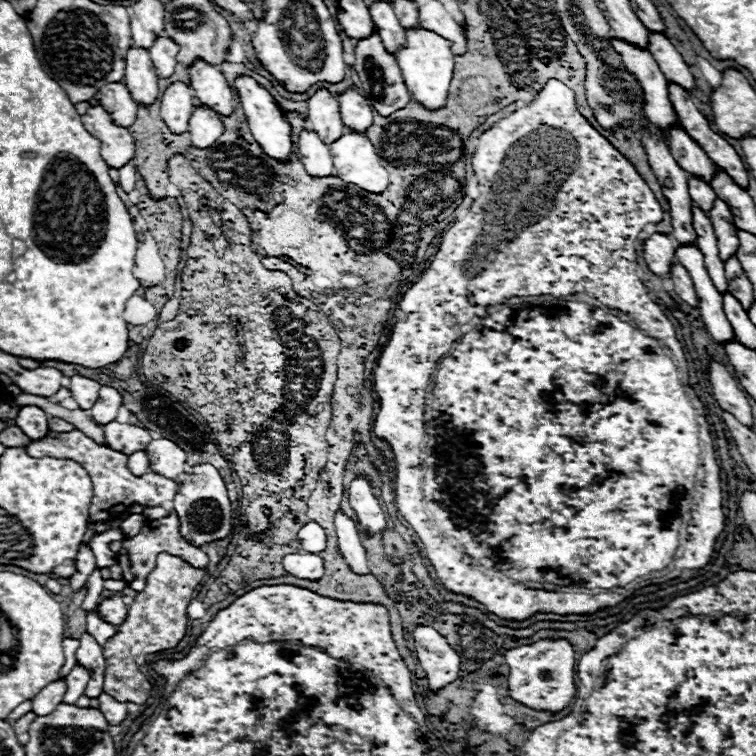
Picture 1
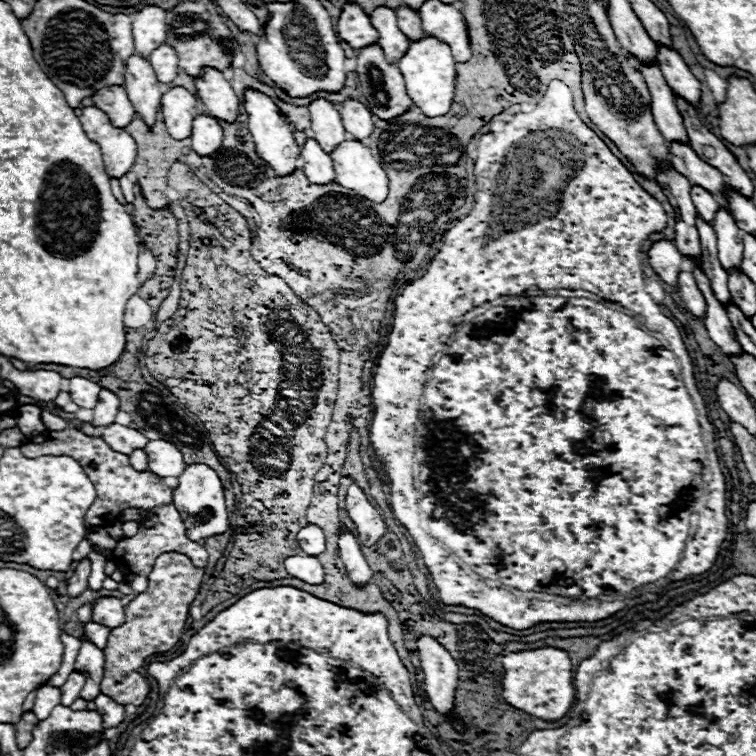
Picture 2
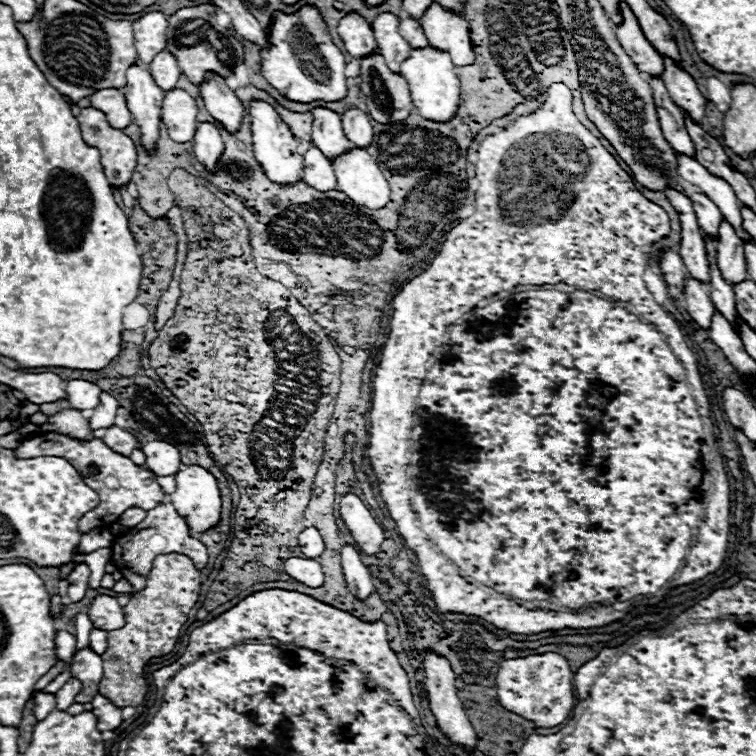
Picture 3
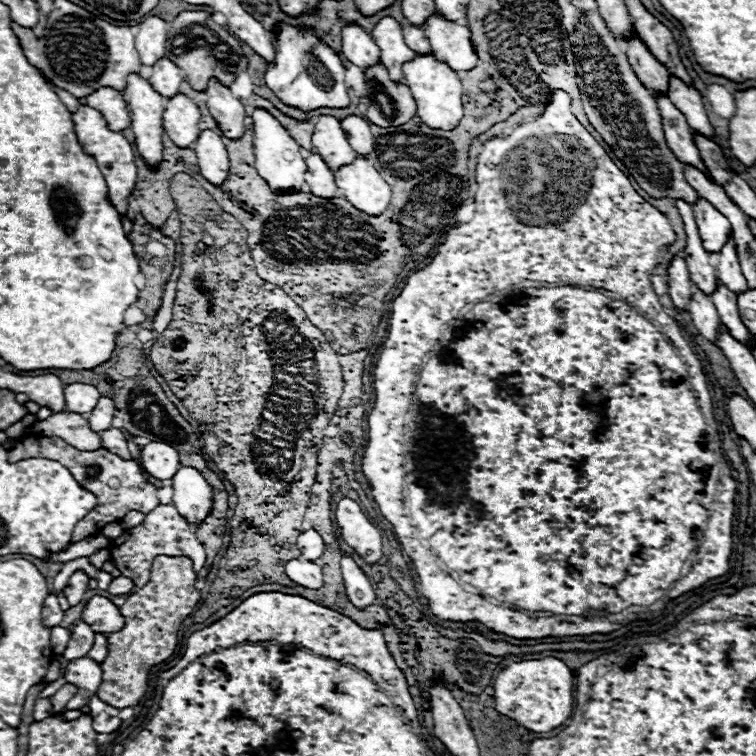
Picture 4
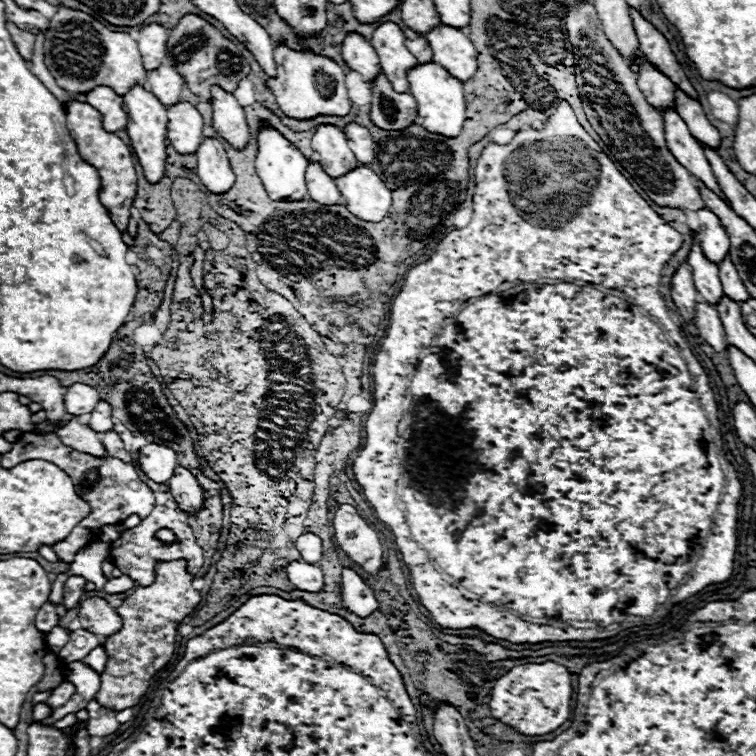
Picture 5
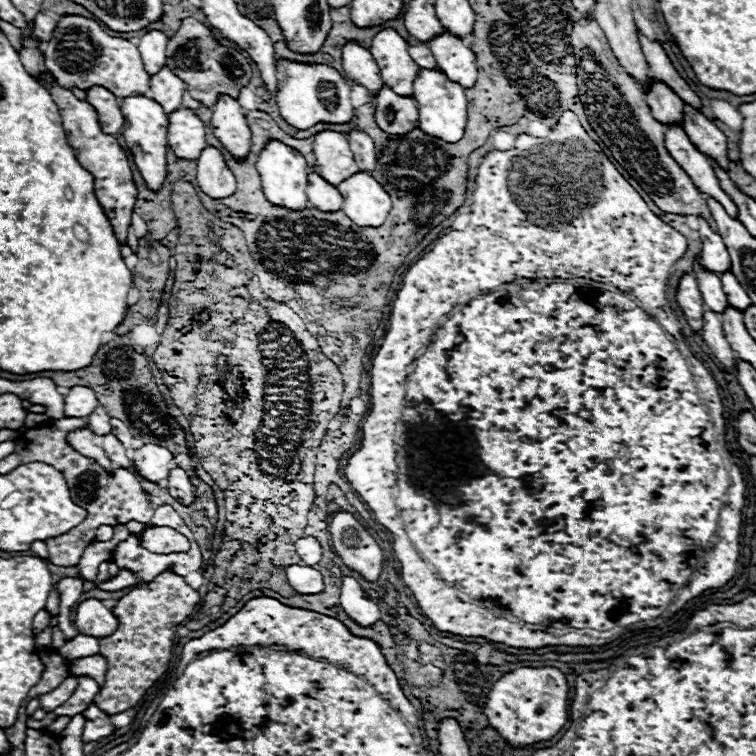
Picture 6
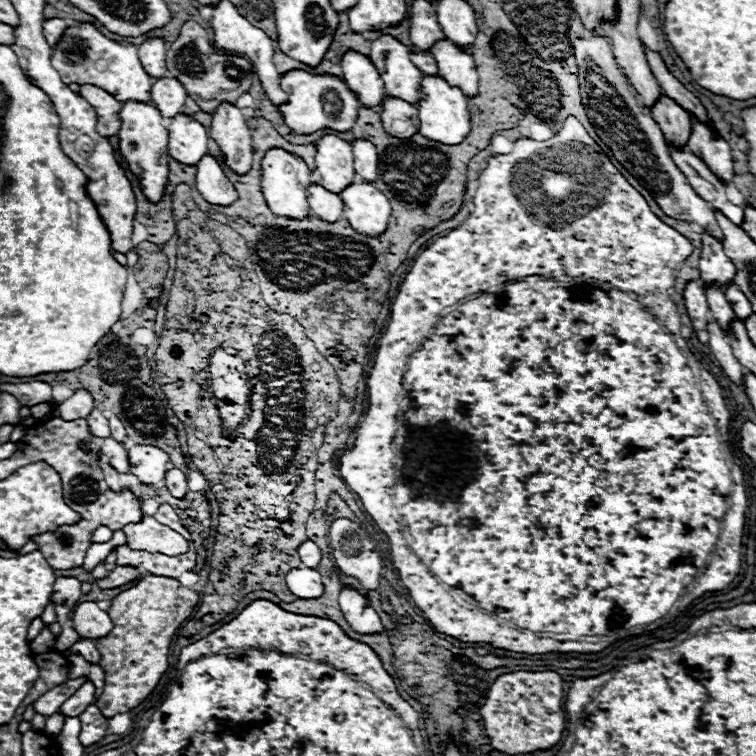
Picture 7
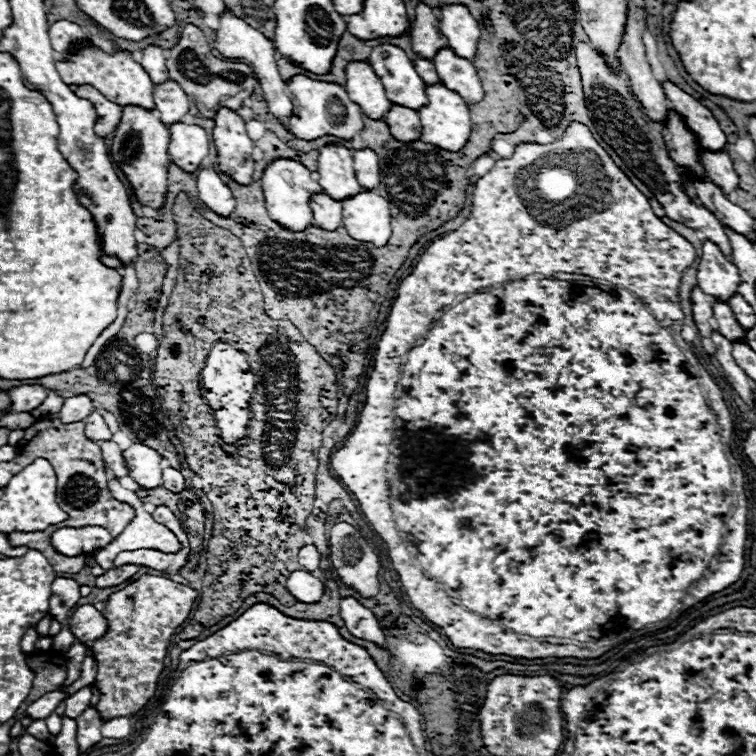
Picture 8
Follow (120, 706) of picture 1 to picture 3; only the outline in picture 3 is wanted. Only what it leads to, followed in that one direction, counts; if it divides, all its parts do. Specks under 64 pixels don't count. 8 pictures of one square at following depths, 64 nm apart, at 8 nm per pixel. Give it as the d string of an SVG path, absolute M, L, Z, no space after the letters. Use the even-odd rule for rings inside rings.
M96 694L92 700L92 712L96 712L98 718L98 728L104 730L114 730L122 724L122 708L110 704L110 700L106 700L104 696Z

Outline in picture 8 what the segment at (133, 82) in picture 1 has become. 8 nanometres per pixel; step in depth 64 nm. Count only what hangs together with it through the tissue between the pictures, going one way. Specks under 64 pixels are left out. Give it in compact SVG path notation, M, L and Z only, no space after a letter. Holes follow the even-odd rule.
M124 106L122 120L116 132L112 134L110 156L116 168L124 172L124 176L132 184L136 198L144 206L162 208L164 204L166 176L168 176L168 164L170 164L168 142L170 142L170 132L156 116L156 110L146 110L140 106Z

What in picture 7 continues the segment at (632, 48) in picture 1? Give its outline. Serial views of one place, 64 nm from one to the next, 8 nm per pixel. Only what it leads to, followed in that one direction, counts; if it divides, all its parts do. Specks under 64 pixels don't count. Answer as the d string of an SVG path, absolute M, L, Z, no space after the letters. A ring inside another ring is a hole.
M668 146L668 148L672 152L672 160L676 160L676 166L684 172L684 176L688 176L688 182L692 184L692 188L696 188L696 192L700 192L700 196L704 196L704 200L708 200L714 208L720 208L724 216L728 216L734 224L742 226L744 210L726 198L724 194L726 186L708 168L708 164L704 164L704 160L700 160L690 150L680 150L674 146Z

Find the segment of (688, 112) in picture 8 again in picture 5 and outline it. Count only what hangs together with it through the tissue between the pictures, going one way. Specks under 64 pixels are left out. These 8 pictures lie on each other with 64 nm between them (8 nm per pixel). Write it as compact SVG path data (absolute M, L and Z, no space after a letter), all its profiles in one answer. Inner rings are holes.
M632 8L630 12L632 20L634 20L634 30L638 34L638 42L640 42L640 50L644 52L644 56L648 60L652 60L652 64L656 64L656 68L660 68L676 86L684 88L684 92L688 92L690 96L698 96L694 86L690 84L690 80L686 78L682 66L678 64L674 52L670 50L670 44L666 40L666 36L662 32L658 32L640 12L636 12Z

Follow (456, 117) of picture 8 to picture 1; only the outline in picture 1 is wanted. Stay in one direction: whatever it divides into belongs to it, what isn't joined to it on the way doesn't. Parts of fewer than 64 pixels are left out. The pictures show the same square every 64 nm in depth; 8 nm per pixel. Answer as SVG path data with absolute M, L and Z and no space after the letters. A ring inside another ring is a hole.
M414 28L406 32L406 46L402 46L396 52L396 60L402 72L404 82L408 84L410 94L424 104L426 108L440 108L446 104L446 96L448 96L448 86L452 80L452 72L454 72L454 54L450 50L448 40L444 40L442 36L424 30L424 28Z

